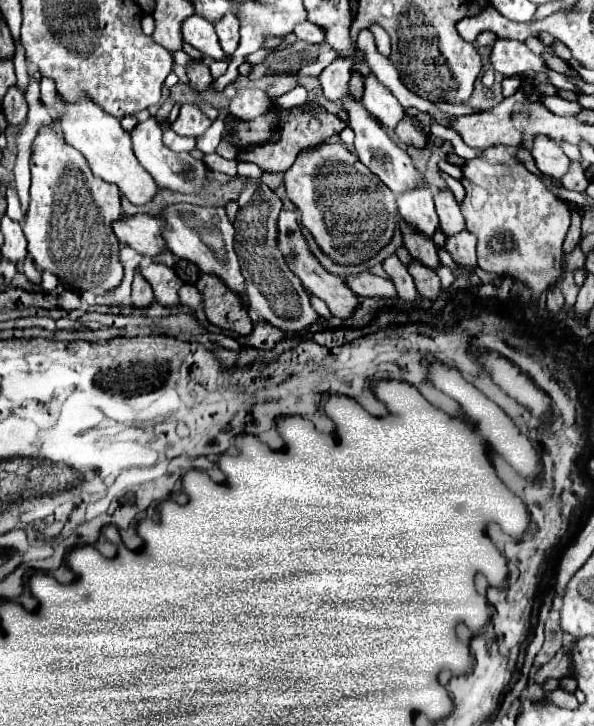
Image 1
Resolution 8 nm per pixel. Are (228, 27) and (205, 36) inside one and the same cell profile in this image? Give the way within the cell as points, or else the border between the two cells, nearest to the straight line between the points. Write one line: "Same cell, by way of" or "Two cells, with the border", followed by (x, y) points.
Two cells, with the border (214, 25), (215, 32), (219, 37), (221, 48), (229, 56)

